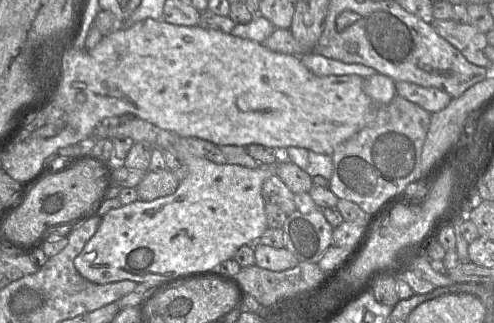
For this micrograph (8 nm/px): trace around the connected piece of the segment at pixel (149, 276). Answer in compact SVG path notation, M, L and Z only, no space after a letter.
M155 126L155 148L168 150L177 155L181 159L181 164L188 167L189 173L187 177L181 181L174 193L154 199L152 201L136 200L127 205L122 205L120 208L112 209L101 218L101 224L96 233L86 243L80 254L74 259L74 266L78 272L86 279L97 284L106 284L122 280L134 281L137 284L144 282L158 282L162 279L175 276L181 273L211 270L221 262L233 259L237 250L246 244L258 244L258 238L268 228L265 214L265 200L262 196L262 184L272 175L276 175L276 163L270 165L262 165L258 168L247 168L236 164L217 164L204 158L196 157L181 144L180 136L174 132L167 131Z

